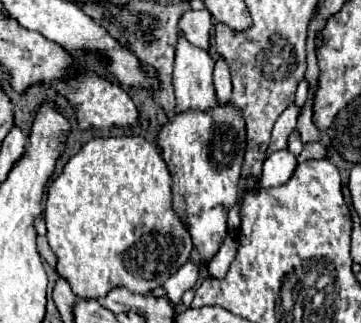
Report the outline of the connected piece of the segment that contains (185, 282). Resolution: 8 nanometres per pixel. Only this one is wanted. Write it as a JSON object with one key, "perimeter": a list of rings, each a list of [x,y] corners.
{"perimeter":[[[197,260],[197,262],[187,262],[187,264],[183,264],[183,266],[163,284],[163,288],[165,288],[167,294],[169,294],[169,298],[171,298],[177,306],[179,306],[179,302],[181,302],[183,292],[195,288],[195,284],[197,284],[197,280],[199,280],[199,270],[201,270],[201,266],[203,266],[201,260]]]}

